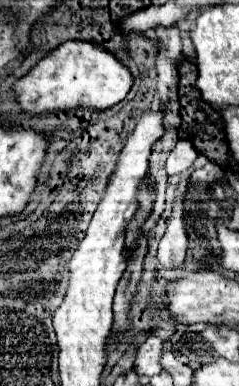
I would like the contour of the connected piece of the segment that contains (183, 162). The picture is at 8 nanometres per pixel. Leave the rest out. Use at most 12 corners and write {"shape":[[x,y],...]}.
{"shape":[[179,140],[167,158],[167,174],[183,174],[193,166],[197,150]]}

